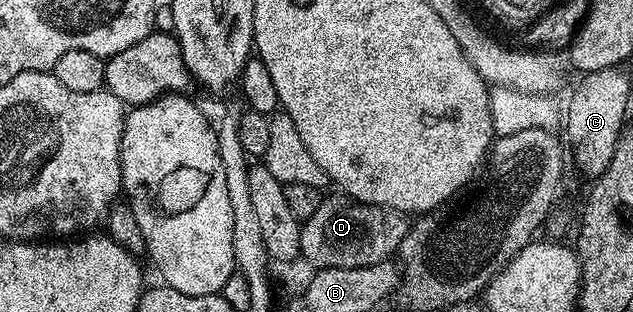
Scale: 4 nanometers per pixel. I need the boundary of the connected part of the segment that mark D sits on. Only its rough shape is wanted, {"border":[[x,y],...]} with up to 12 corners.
{"border":[[325,199],[300,225],[316,268],[374,266],[406,238],[403,212]]}

